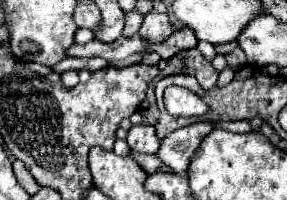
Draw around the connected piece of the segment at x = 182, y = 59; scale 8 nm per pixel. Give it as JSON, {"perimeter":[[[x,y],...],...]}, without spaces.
{"perimeter":[[[197,49],[179,51],[171,59],[167,59],[167,65],[159,73],[159,77],[175,75],[175,73],[193,75],[199,81],[199,85],[205,87],[205,89],[211,89],[217,83],[217,71],[213,69],[213,65]]]}

